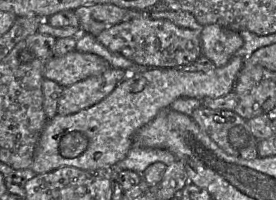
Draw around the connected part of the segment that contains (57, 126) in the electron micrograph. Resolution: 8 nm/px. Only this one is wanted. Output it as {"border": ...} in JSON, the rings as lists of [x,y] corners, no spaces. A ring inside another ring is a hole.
{"border":[[[233,56],[222,67],[209,71],[183,68],[135,70],[97,104],[69,115],[55,115],[47,121],[34,154],[31,169],[36,174],[70,166],[82,170],[111,167],[123,160],[133,145],[135,133],[180,97],[218,98],[230,93],[244,65],[244,58]]]}

